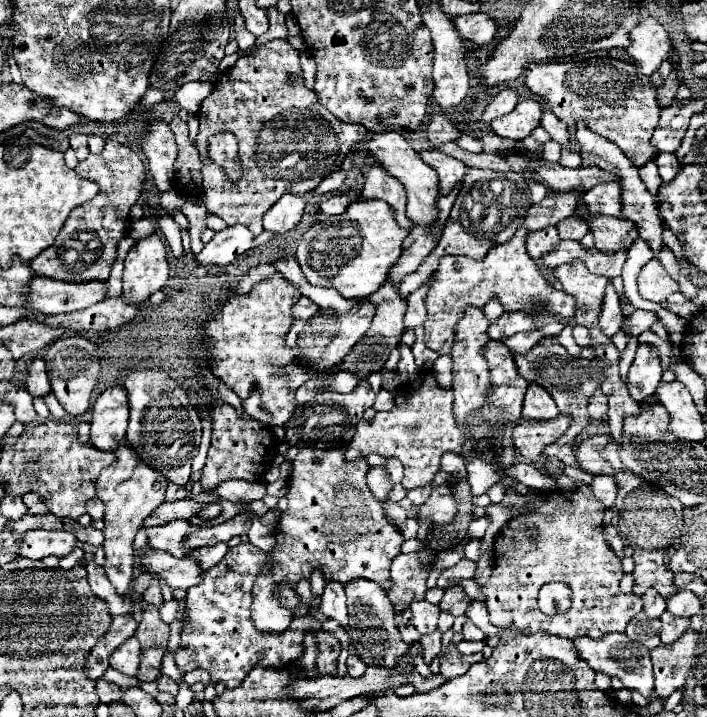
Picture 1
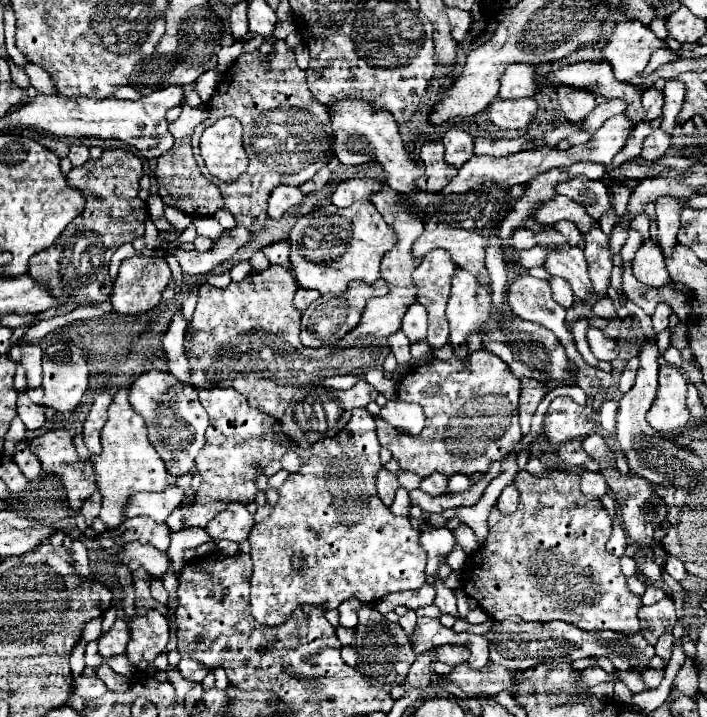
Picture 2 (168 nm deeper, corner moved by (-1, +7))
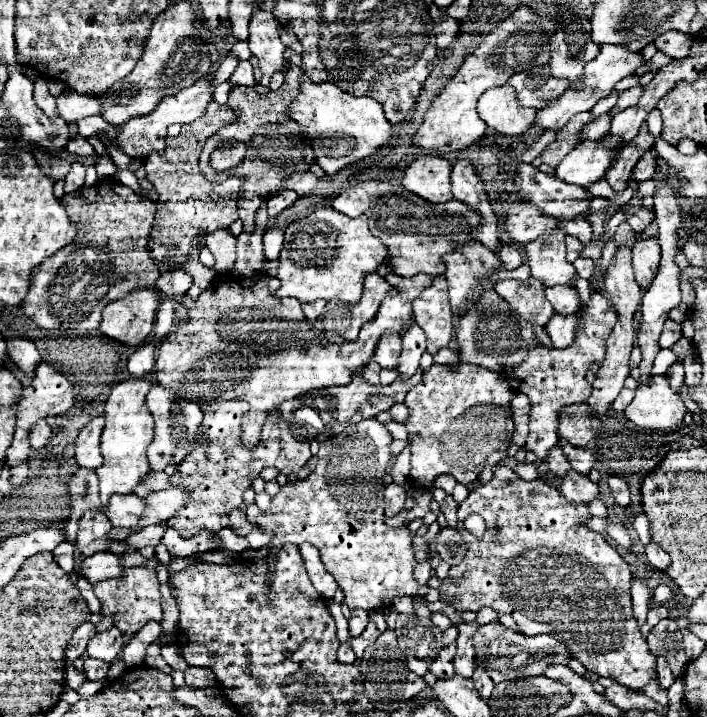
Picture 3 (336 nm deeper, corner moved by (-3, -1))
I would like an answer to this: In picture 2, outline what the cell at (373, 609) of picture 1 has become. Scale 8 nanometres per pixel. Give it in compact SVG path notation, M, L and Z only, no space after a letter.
M362 604L358 610L358 626L356 626L356 654L358 654L358 670L366 676L382 676L394 672L394 680L400 684L406 680L408 668L416 660L414 648L406 638L404 630L398 624L390 624L384 614L376 610L374 604Z

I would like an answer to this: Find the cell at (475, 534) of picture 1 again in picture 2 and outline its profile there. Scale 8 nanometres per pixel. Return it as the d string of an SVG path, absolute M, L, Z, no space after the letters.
M439 528L436 530L420 532L420 538L418 538L420 546L426 550L427 564L425 573L428 576L436 574L438 568L440 568L440 558L448 558L448 554L452 552L454 548L454 534L448 528Z

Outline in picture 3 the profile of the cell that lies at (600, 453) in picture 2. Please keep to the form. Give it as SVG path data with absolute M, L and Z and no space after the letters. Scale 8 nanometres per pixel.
M560 440L558 442L558 446L564 450L564 456L568 458L568 462L572 464L572 468L574 470L578 470L578 472L584 472L584 474L588 474L592 468L594 468L594 458L592 458L592 454L588 452L588 450L578 450L578 448L572 448L570 444L566 444L564 440Z

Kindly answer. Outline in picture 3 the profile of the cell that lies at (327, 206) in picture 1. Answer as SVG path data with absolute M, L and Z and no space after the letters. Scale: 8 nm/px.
M378 180L346 188L344 194L332 200L332 208L350 218L366 214L370 232L378 236L382 244L388 248L388 256L384 258L382 264L386 264L394 274L406 278L412 278L416 274L442 276L444 274L442 254L460 248L464 240L472 238L470 232L474 232L478 226L476 212L472 212L466 204L460 204L458 200L448 200L446 204L438 206L428 202L416 204L410 202L410 198L388 194L388 184Z

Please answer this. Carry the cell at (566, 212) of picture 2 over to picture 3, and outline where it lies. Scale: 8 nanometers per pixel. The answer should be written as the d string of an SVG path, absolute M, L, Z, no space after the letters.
M516 202L508 208L504 226L510 240L514 240L516 244L528 244L546 230L554 230L558 226L558 218L540 216L534 204Z

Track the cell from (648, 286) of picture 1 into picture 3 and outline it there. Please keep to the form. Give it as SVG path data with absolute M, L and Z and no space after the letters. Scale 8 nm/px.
M654 236L638 240L632 248L632 268L634 268L634 274L636 274L636 282L642 288L650 286L650 282L654 280L654 276L658 272L658 264L660 264L660 244L658 244L658 240Z

